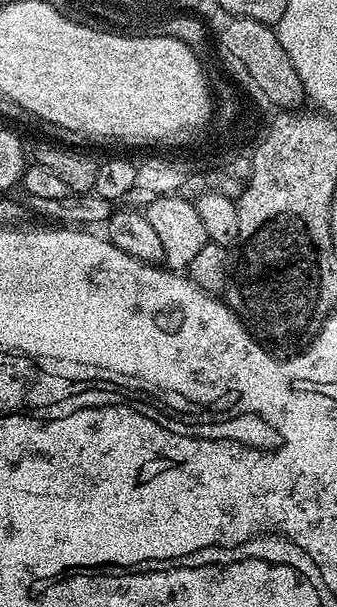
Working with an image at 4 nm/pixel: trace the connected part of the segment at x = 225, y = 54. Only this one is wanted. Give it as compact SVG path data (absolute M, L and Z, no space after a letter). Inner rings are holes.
M235 17L226 20L221 34L216 34L217 53L225 60L227 68L233 72L233 77L241 85L250 85L258 89L267 100L281 111L293 111L306 104L305 88L299 79L299 74L287 59L287 51L283 51L283 43L279 43L277 30L274 26L264 25L255 19Z

